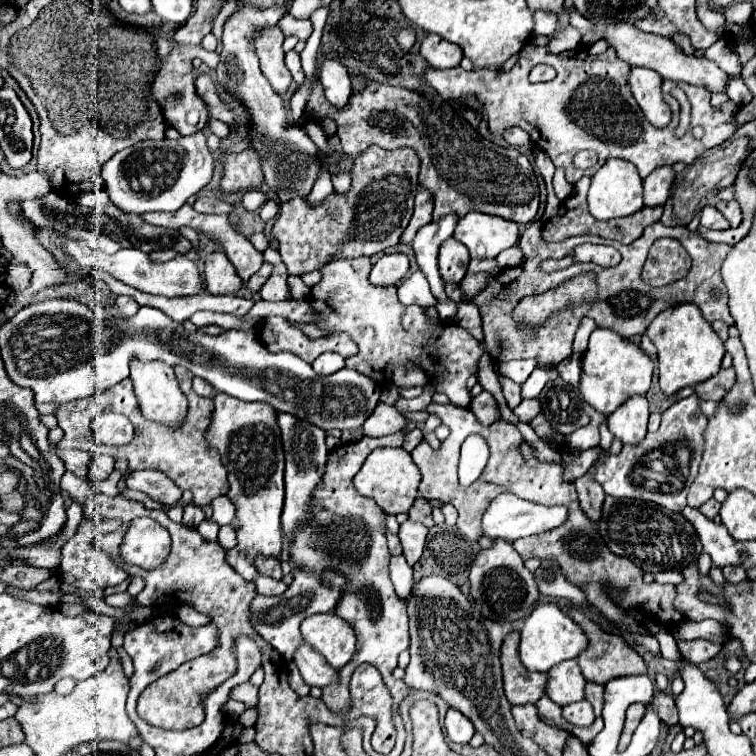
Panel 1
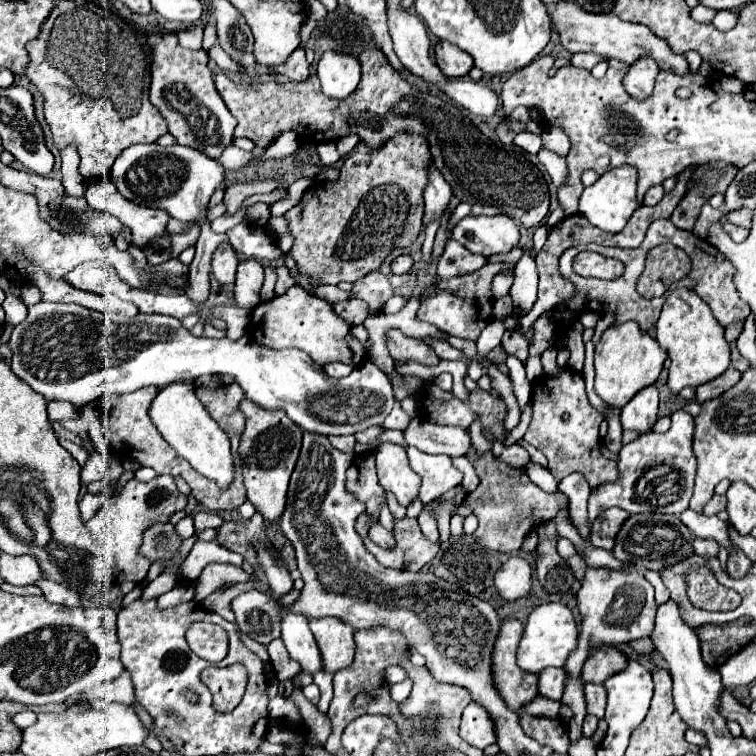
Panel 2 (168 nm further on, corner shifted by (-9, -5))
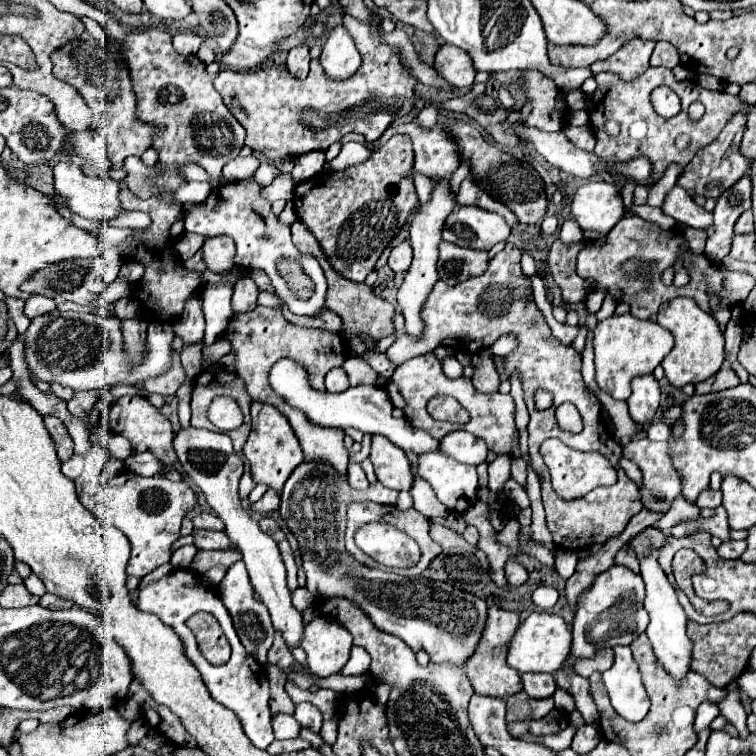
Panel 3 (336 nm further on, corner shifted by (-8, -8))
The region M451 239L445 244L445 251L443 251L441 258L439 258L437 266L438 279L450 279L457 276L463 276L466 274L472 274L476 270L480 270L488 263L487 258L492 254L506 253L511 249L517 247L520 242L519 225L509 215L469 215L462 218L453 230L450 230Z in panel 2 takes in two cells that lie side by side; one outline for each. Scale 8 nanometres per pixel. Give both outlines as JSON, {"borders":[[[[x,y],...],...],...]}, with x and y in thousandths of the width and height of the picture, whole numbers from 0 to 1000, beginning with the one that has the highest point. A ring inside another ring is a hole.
{"borders":[[[[620,284],[599,304],[597,316],[615,325],[624,336],[648,340],[669,335],[688,320],[687,298],[673,284]]],[[[594,316],[589,323],[578,352],[579,369],[595,369],[604,365],[624,362],[646,348],[643,339],[624,336],[603,317]]]]}

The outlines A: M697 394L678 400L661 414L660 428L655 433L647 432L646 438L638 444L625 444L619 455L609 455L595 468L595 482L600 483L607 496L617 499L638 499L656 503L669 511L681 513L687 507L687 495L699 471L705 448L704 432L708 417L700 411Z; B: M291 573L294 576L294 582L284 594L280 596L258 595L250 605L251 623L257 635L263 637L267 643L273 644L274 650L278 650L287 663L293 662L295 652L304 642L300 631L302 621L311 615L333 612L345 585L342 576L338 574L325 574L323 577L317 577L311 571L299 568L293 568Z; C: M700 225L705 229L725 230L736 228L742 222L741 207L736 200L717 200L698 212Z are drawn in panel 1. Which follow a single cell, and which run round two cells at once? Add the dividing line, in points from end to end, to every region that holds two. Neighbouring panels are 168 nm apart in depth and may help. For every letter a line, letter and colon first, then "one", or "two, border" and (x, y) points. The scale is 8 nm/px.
A: one
B: one
C: two, border (714, 204), (715, 208), (731, 227)

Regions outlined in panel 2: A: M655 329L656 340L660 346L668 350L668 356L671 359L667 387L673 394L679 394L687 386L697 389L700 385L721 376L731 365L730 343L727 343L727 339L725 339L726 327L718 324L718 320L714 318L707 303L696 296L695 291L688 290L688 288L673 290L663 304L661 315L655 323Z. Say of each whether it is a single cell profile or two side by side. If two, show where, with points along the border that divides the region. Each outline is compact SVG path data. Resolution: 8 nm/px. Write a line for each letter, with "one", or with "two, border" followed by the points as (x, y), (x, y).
A: one

